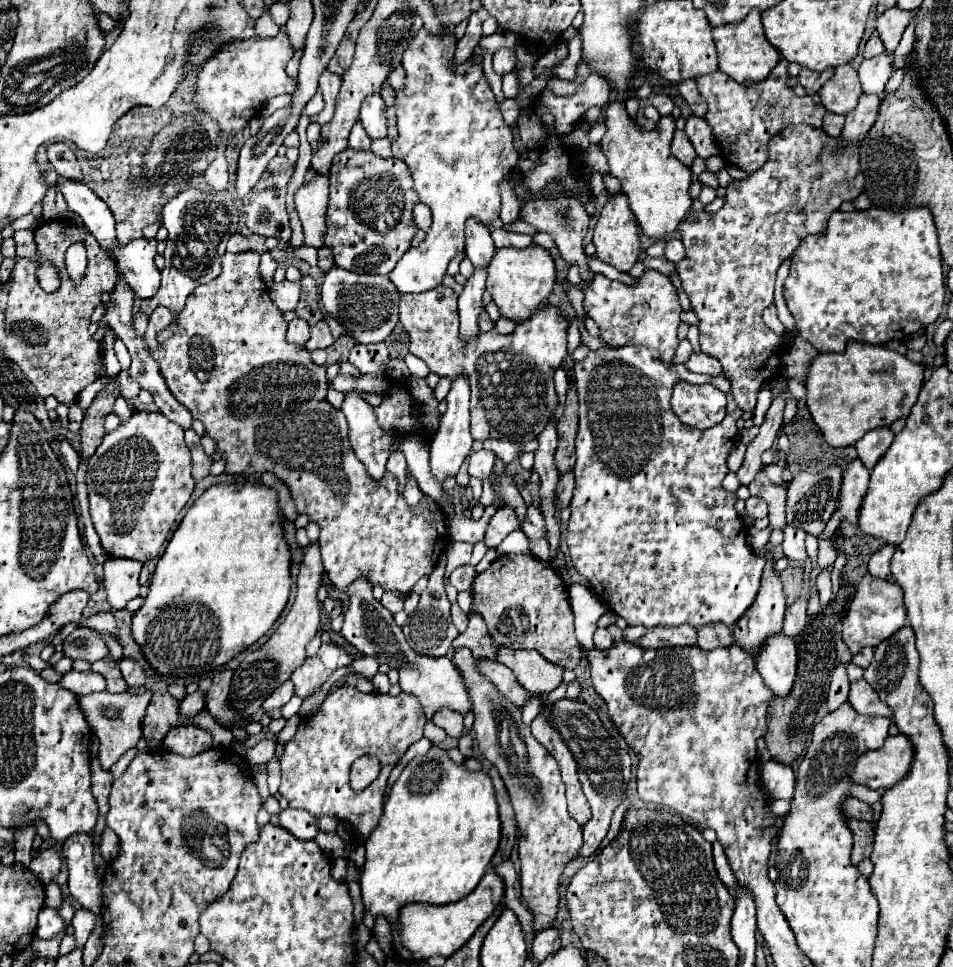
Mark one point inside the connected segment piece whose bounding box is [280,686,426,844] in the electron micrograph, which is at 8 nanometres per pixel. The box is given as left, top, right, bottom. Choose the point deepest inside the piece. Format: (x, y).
(315, 764)

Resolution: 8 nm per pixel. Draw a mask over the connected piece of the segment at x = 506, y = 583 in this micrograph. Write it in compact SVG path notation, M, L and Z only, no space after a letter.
M530 552L500 556L492 566L478 574L472 586L470 614L480 614L490 636L500 646L530 648L548 662L574 670L582 656L582 646L574 634L574 614L558 574L548 562L534 558Z

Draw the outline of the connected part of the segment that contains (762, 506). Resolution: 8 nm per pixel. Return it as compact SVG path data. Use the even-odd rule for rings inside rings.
M750 496L750 498L746 500L746 512L748 512L750 516L754 516L754 518L766 516L766 514L768 514L768 506L766 506L766 502L764 502L762 498Z

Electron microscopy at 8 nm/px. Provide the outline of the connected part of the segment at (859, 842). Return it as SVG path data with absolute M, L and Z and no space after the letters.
M848 818L848 828L854 834L854 848L852 848L852 862L860 864L862 858L870 856L872 842L874 842L874 826L864 820Z

